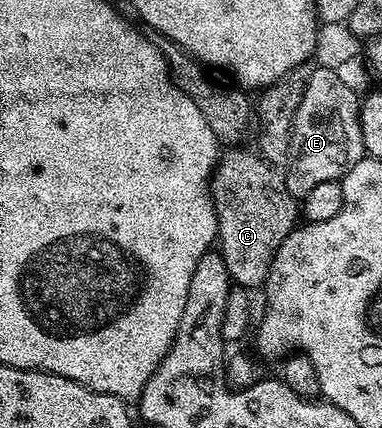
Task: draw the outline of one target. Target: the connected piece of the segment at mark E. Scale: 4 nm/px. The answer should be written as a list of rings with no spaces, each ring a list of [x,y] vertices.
[[[314,67],[312,74],[305,80],[303,102],[299,102],[299,110],[295,110],[293,129],[289,135],[289,163],[285,165],[287,190],[295,198],[304,198],[308,192],[315,190],[315,186],[319,186],[319,182],[340,180],[347,170],[351,170],[351,166],[355,166],[355,162],[366,159],[366,156],[358,93],[353,92],[351,86],[346,86],[332,67]]]

